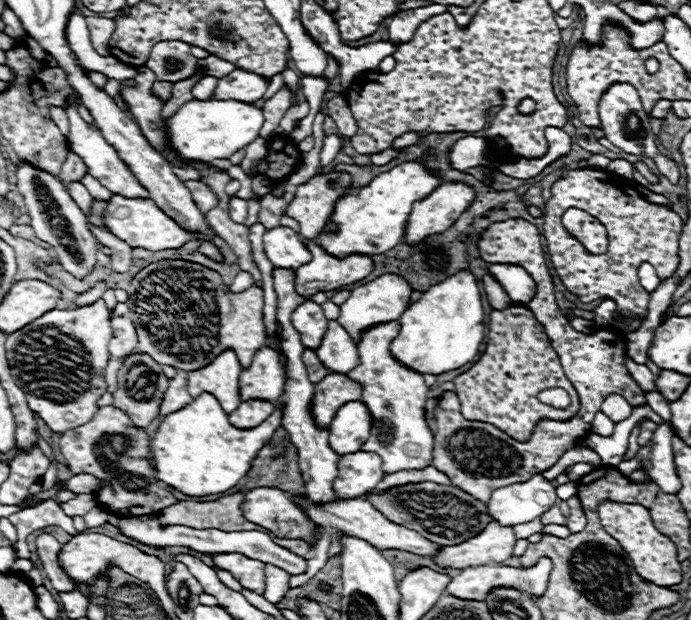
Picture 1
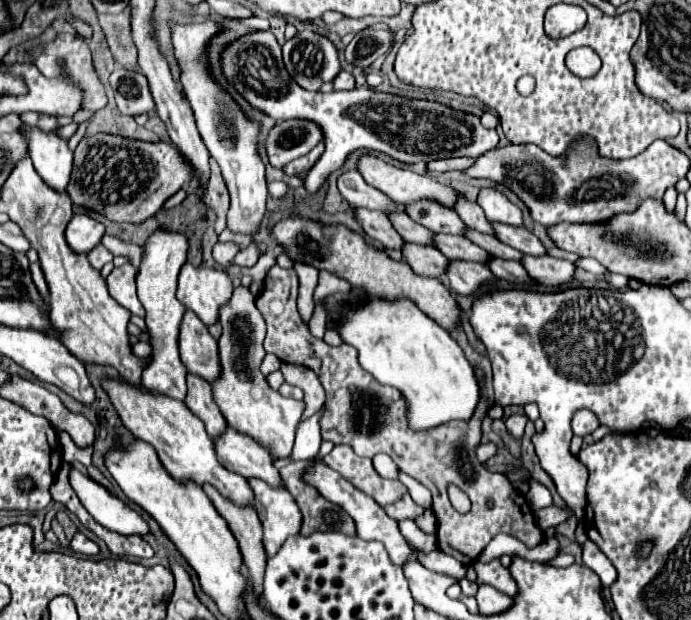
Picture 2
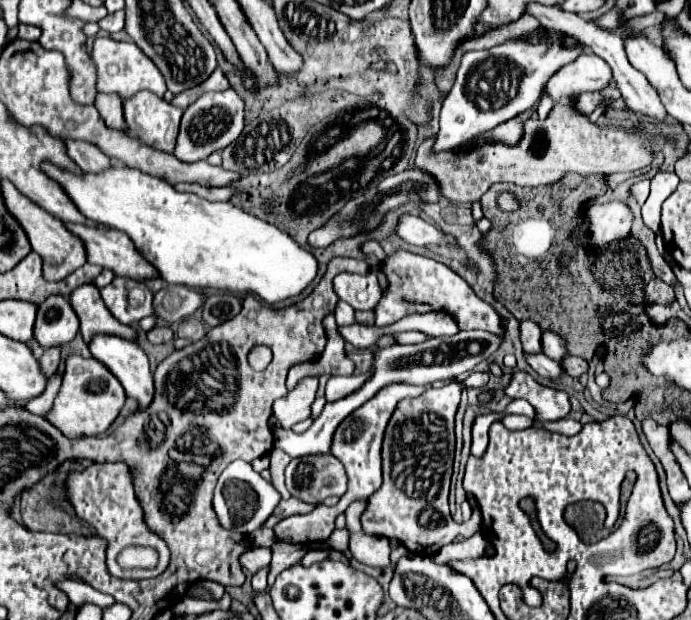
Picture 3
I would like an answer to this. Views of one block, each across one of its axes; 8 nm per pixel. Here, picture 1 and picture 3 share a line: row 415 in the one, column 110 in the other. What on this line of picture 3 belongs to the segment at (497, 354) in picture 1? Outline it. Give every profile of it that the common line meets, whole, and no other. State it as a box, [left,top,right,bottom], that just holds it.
[68,462,170,580]

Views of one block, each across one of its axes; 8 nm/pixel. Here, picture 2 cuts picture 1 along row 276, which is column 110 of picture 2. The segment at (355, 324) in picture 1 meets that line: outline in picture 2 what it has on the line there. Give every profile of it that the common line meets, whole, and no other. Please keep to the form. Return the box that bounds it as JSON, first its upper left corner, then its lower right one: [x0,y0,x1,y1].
[102,378,254,506]

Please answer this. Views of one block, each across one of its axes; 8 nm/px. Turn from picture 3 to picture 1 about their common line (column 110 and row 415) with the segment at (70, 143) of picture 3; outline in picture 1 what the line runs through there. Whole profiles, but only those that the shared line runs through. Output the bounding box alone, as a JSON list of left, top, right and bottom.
[160,370,192,416]

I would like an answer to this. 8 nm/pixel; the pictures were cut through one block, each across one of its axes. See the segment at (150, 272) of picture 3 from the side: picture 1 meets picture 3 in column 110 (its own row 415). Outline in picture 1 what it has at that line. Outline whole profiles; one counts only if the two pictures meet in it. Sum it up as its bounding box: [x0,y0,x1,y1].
[228,400,274,428]

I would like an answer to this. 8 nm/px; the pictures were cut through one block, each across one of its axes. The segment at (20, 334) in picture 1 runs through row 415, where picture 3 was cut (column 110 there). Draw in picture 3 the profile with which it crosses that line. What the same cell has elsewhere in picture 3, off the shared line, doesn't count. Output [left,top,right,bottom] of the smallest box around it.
[90,36,166,100]

